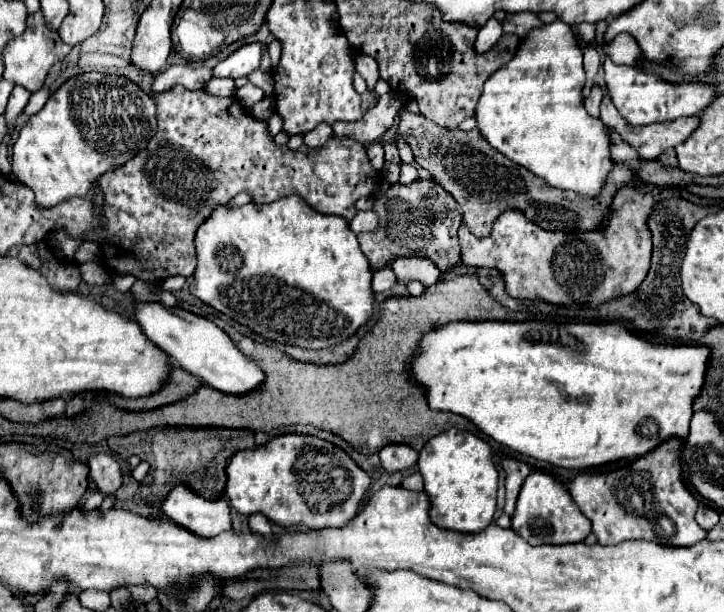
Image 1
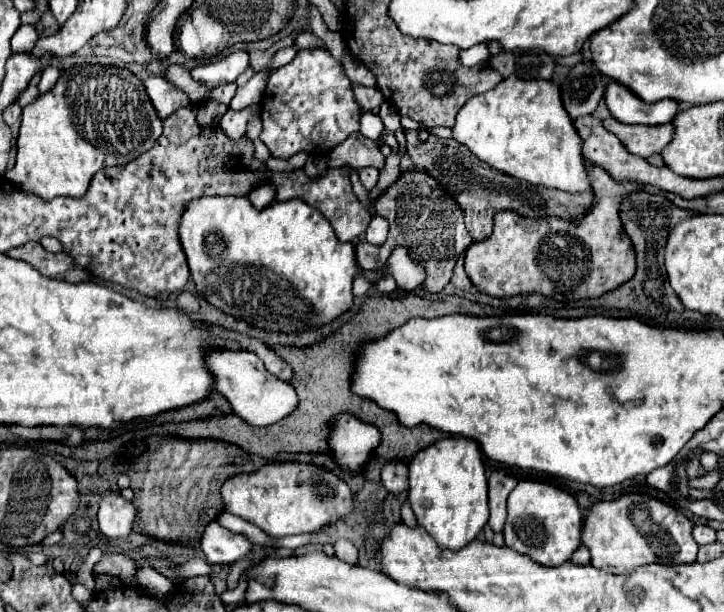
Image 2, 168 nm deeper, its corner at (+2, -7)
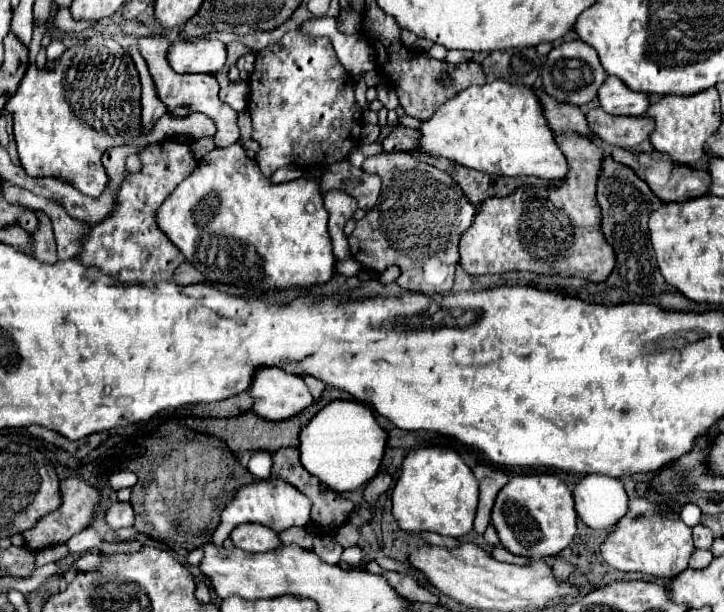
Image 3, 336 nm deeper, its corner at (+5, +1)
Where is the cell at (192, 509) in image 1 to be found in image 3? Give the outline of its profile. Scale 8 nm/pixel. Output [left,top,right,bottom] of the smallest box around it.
[230,524,280,552]

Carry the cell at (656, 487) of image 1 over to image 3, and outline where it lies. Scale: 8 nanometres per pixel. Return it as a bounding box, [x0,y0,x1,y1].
[600,498,692,580]

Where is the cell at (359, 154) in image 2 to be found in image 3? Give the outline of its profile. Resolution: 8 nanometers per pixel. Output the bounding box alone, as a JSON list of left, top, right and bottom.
[348,152,476,294]

